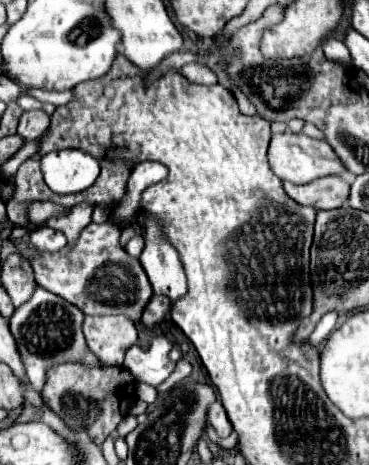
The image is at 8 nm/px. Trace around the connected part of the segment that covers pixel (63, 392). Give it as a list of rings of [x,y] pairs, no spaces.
[[[64,362],[58,366],[52,366],[48,370],[48,380],[44,384],[42,390],[42,398],[44,402],[68,424],[68,428],[72,430],[86,430],[92,438],[94,444],[102,444],[104,438],[108,438],[110,434],[116,432],[116,426],[128,416],[130,408],[134,406],[136,398],[136,378],[130,374],[130,370],[122,368],[122,366],[84,366],[84,364],[76,364],[76,362]]]

